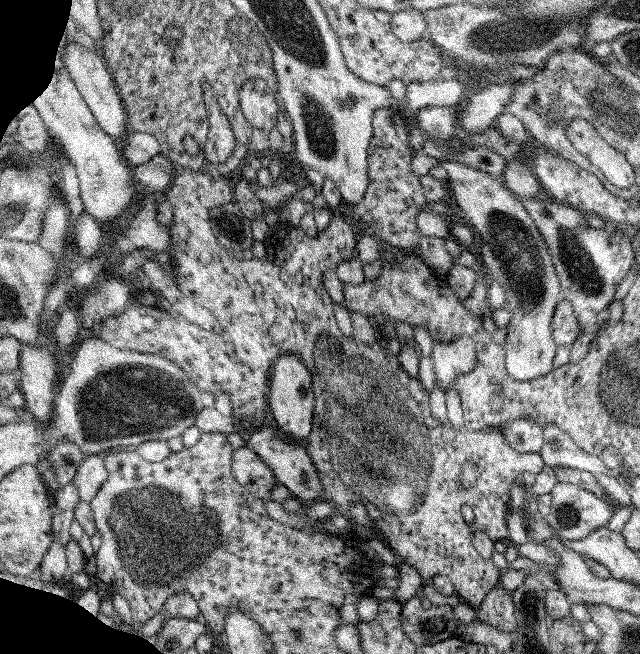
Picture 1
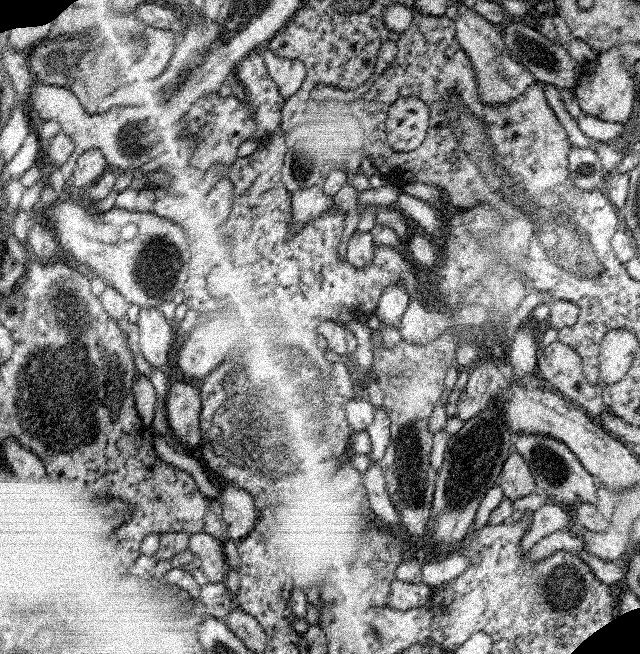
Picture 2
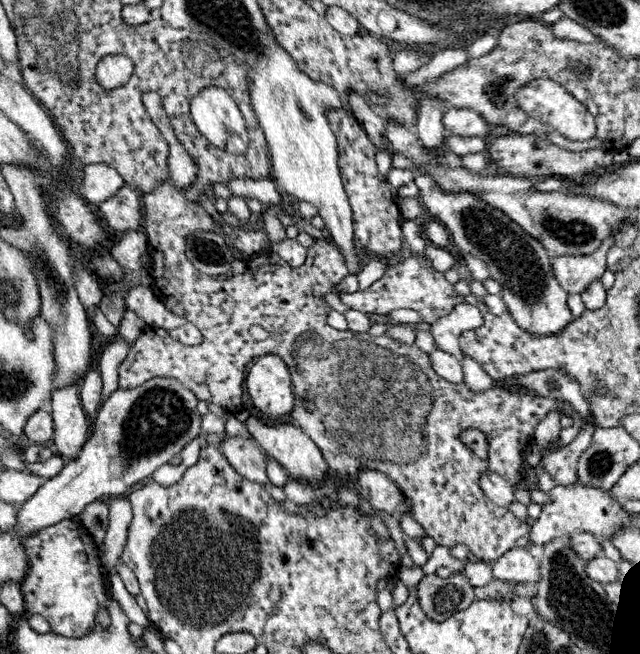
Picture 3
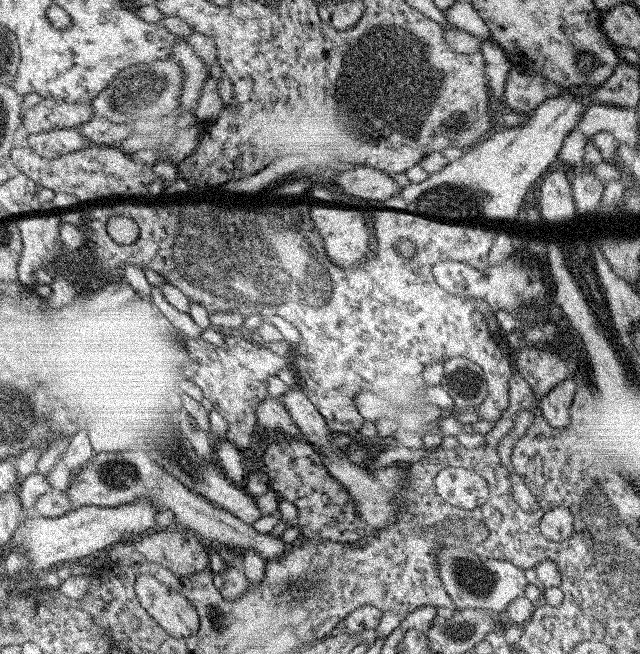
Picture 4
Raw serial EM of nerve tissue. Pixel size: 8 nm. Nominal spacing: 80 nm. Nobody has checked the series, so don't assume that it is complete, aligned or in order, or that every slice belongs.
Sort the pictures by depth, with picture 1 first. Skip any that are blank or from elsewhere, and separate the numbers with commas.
1, 3, 4, 2

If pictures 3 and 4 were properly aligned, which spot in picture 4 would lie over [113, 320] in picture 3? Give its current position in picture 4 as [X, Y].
[518, 249]

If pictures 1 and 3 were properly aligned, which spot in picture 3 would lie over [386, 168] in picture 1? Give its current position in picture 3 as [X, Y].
[365, 191]

